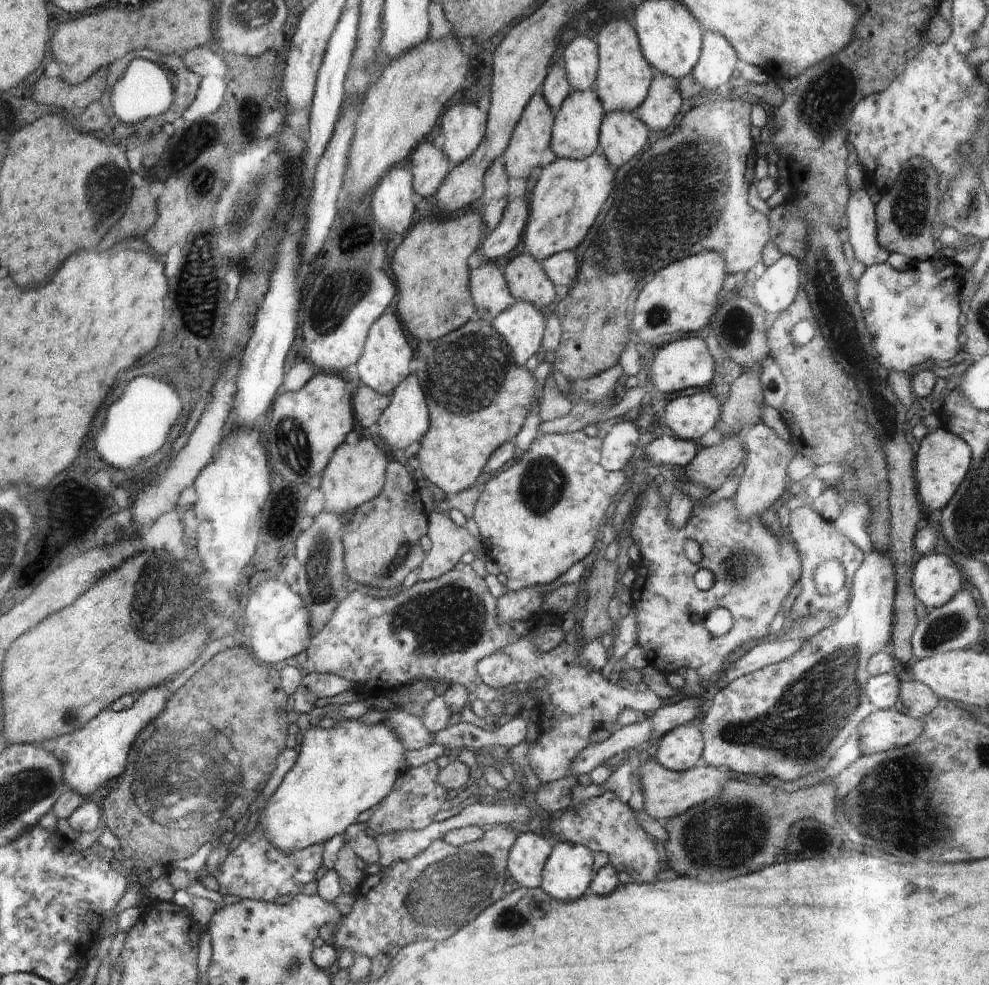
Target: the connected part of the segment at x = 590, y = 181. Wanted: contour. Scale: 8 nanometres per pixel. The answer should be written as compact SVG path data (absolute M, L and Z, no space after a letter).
M594 152L580 160L557 157L543 167L538 184L530 187L529 192L532 192L536 186L532 194L532 220L528 223L528 234L525 234L522 249L542 263L553 254L576 248L586 238L590 226L612 192L616 168L610 163L603 154Z

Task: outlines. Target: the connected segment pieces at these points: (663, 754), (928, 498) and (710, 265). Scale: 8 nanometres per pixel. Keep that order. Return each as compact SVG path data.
M696 723L680 725L664 733L657 745L656 761L671 771L685 771L696 767L704 740Z
M942 428L932 429L921 440L916 456L916 474L919 485L917 492L921 501L930 510L938 510L940 506L944 508L948 501L954 496L960 482L968 474L972 462L970 446L965 440L957 437L952 431Z
M700 251L684 262L666 266L660 274L656 274L646 290L638 294L630 327L646 344L652 344L654 338L671 332L703 333L702 328L706 328L706 324L710 326L725 297L722 284L727 274L725 258L716 251Z

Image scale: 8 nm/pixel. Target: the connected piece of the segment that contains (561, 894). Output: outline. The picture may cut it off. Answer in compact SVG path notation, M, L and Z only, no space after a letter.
M559 841L544 868L540 888L559 901L572 902L590 893L598 872L594 870L593 850Z

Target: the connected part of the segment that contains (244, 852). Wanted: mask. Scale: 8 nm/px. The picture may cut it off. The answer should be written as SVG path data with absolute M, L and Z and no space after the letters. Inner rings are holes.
M258 822L252 834L248 838L242 838L240 845L224 859L215 876L221 886L218 892L224 895L235 894L241 899L271 903L286 894L300 894L308 882L315 880L314 874L322 866L322 845L324 843L293 853L281 851L265 837L263 824Z

